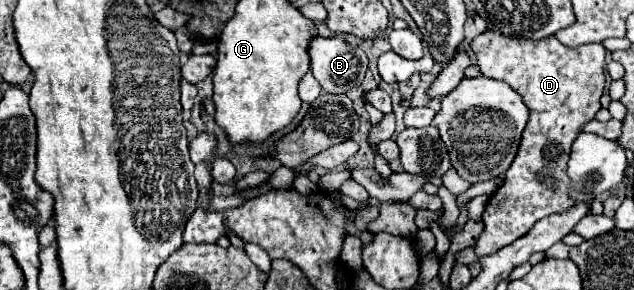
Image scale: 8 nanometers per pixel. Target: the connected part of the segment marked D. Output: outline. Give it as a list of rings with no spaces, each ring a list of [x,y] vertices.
[[[487,30],[481,36],[477,36],[471,42],[471,50],[477,56],[477,66],[479,66],[481,74],[485,74],[489,78],[505,80],[507,84],[511,84],[511,88],[517,90],[525,98],[525,104],[531,112],[529,124],[523,132],[519,152],[515,156],[513,164],[509,166],[509,170],[505,172],[505,182],[495,194],[489,196],[487,208],[483,212],[485,230],[475,244],[475,252],[479,256],[485,256],[485,254],[493,254],[493,252],[501,250],[503,246],[511,244],[513,240],[517,240],[521,236],[525,236],[537,220],[557,214],[557,212],[565,212],[575,204],[575,200],[569,196],[571,182],[567,176],[567,160],[569,160],[571,144],[577,138],[577,132],[581,130],[581,126],[587,120],[593,120],[597,110],[601,108],[599,98],[601,98],[603,86],[605,86],[603,64],[605,64],[607,50],[603,48],[603,44],[585,44],[585,46],[569,48],[569,46],[563,46],[555,36],[549,36],[545,40],[503,38],[499,32],[493,32],[493,30]]]

